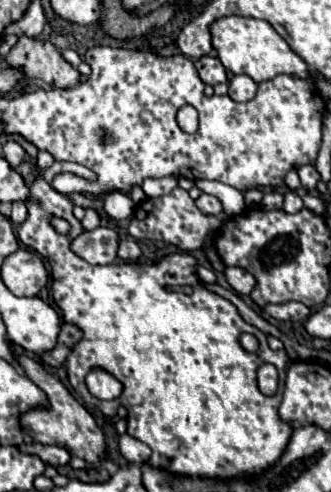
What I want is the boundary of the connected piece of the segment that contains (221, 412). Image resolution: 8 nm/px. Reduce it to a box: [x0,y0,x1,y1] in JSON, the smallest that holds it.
[17,162,293,476]

